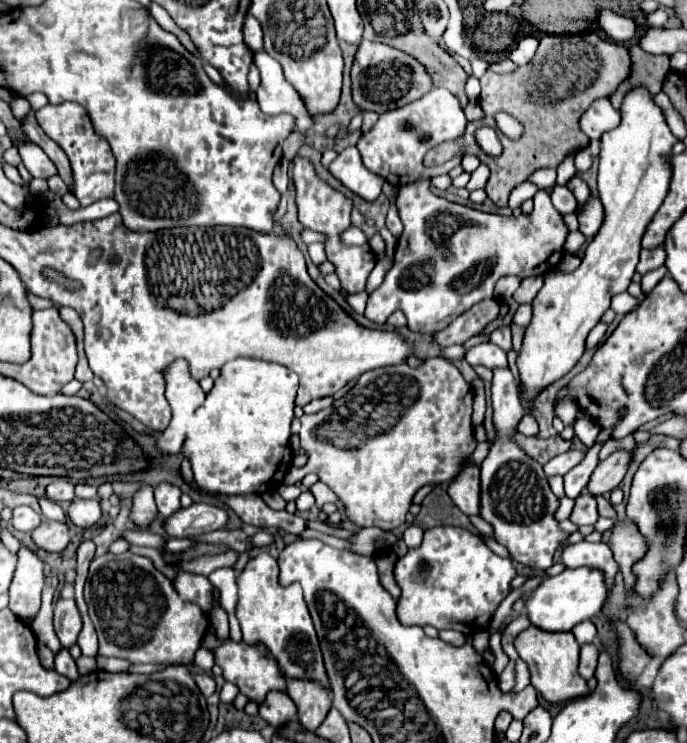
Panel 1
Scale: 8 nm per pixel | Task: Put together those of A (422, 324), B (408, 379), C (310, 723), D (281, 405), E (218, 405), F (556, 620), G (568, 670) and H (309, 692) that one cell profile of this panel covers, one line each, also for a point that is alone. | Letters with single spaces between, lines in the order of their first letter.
A
B
C H
D E
F
G

